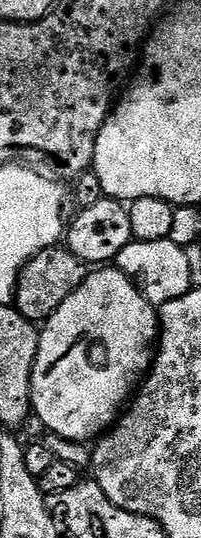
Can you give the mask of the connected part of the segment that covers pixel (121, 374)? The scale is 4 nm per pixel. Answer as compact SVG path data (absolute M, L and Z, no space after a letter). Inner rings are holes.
M99 267L88 272L81 287L53 311L39 334L39 350L31 376L31 408L40 416L47 432L84 443L94 442L106 433L147 376L155 359L158 339L156 306L147 302L145 295L141 295L139 288L119 268Z

